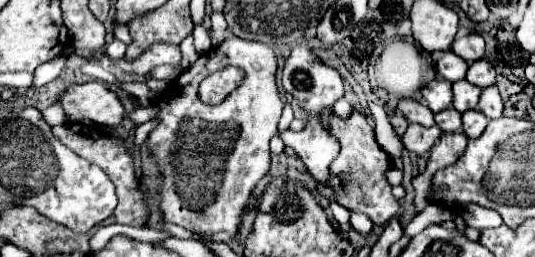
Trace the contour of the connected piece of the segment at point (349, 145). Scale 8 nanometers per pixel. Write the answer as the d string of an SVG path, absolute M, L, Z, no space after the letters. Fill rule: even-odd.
M352 109L350 117L346 119L332 113L328 119L328 129L332 137L338 137L340 153L330 165L330 185L316 183L318 195L326 197L328 201L338 201L338 205L346 207L348 211L368 215L374 225L386 225L390 219L398 215L400 203L392 195L392 185L386 179L386 171L392 169L390 157L376 143L372 125L366 121L366 117L360 111Z

